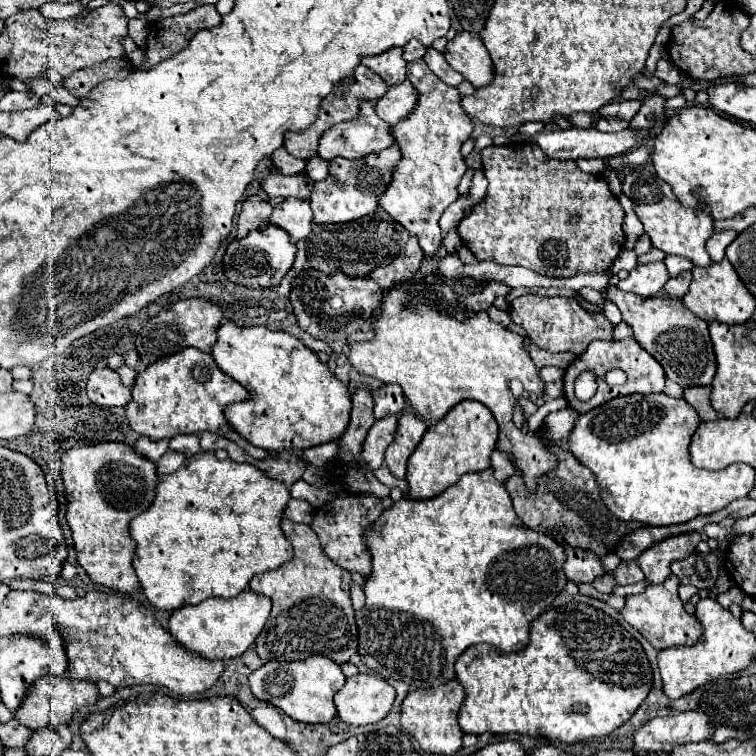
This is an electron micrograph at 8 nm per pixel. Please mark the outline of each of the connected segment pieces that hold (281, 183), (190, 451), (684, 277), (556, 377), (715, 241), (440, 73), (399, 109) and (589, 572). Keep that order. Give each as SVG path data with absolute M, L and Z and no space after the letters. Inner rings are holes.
M268 175L260 181L260 189L268 195L268 197L296 197L296 199L308 199L310 191L312 191L312 179L306 175Z
M176 435L170 439L170 449L184 453L184 455L196 455L200 451L200 443L196 435Z
M682 271L678 277L670 279L670 281L664 285L664 291L666 291L670 297L684 297L684 295L688 293L690 281L692 281L692 273L690 273L690 271Z
M544 367L544 369L540 369L540 375L542 375L544 383L550 383L550 381L562 381L564 369L560 369L560 367Z
M720 231L720 233L714 233L708 241L706 241L706 251L708 255L712 257L714 263L722 261L724 259L724 249L736 239L736 231Z
M432 47L426 51L424 61L426 61L426 65L430 67L430 71L432 71L438 79L446 81L448 85L458 87L458 85L464 81L464 79L462 79L462 75L458 75L452 67L448 67L448 63L446 63L444 55L442 55L442 53L438 53L438 51L434 51Z
M406 79L400 85L388 87L386 95L376 101L376 113L386 123L394 125L400 123L402 117L410 115L410 111L414 111L416 105L418 105L418 91Z
M564 543L564 549L566 549L566 563L564 563L564 571L566 571L566 577L574 583L592 583L594 579L602 577L606 573L602 561L586 551L586 549L574 549L574 547L568 547Z

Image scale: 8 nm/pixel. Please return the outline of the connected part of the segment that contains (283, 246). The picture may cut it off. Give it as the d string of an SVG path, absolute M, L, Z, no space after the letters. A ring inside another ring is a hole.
M264 225L256 231L250 231L244 239L234 239L226 245L226 253L222 259L224 275L234 285L244 285L252 289L266 289L276 287L282 277L290 271L296 257L296 247L290 243L290 237L286 231L274 225Z

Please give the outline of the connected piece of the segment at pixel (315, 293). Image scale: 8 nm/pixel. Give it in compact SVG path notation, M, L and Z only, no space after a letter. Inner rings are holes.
M314 269L300 271L292 279L292 291L290 291L290 303L298 319L298 325L312 337L326 341L334 349L334 353L342 353L342 349L346 347L344 345L346 337L358 331L360 325L372 315L372 311L380 307L382 297L384 289L370 277L350 279L340 271L326 275Z

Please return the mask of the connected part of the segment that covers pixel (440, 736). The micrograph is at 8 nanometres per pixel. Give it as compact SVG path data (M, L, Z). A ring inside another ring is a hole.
M452 679L436 689L410 691L402 703L402 731L410 733L422 747L422 751L436 755L454 755L462 747L462 729L458 725L458 711L464 701L462 685Z

